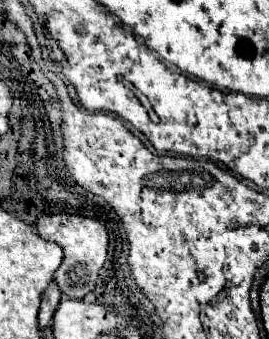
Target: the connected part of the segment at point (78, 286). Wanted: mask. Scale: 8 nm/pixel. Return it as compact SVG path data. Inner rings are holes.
M44 213L36 221L36 229L42 239L54 241L64 249L64 261L54 275L54 281L60 285L62 295L72 297L72 299L82 299L84 295L88 295L94 289L98 271L102 269L108 257L106 227L94 217L82 217L82 215L72 215L72 213Z

